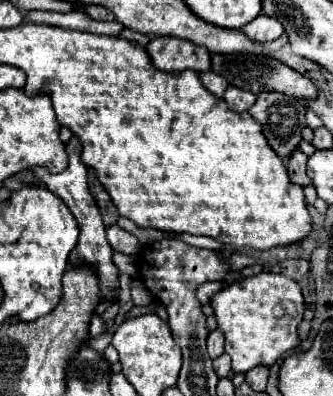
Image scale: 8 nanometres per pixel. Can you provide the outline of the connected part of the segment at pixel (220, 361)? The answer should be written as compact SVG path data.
M221 354L217 360L213 360L213 368L219 378L225 378L227 372L231 370L231 358L227 354Z

